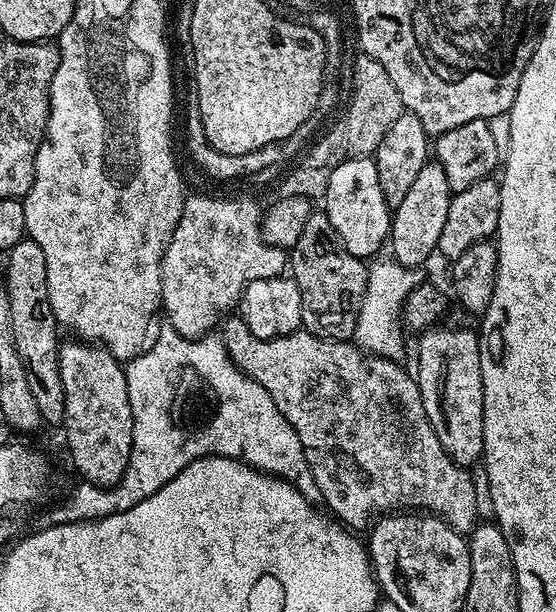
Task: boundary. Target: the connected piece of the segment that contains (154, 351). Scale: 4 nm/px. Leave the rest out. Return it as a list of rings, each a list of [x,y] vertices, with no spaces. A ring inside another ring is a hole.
[[[168,322],[163,323],[163,328],[161,325],[154,343],[150,345],[150,349],[144,354],[140,354],[135,360],[129,361],[129,363],[125,365],[125,370],[126,381],[128,382],[128,402],[132,406],[132,418],[134,419],[134,441],[132,442],[132,450],[128,458],[128,466],[124,470],[120,482],[109,490],[86,490],[90,492],[72,493],[70,500],[60,505],[59,508],[51,510],[49,521],[51,525],[80,524],[83,520],[100,522],[105,516],[125,514],[130,508],[135,508],[137,504],[144,502],[144,498],[156,494],[156,490],[160,490],[160,486],[170,483],[170,480],[176,478],[176,474],[180,470],[188,468],[193,460],[199,460],[201,456],[208,456],[211,458],[230,456],[232,459],[240,460],[243,464],[251,468],[258,469],[258,471],[263,474],[273,474],[277,476],[279,481],[287,480],[290,485],[294,487],[296,492],[304,494],[312,502],[319,499],[318,487],[312,478],[312,470],[308,466],[308,458],[304,458],[304,446],[300,442],[296,430],[288,422],[288,418],[284,418],[284,414],[280,414],[280,410],[276,410],[276,402],[272,402],[268,390],[264,390],[264,386],[260,386],[260,382],[256,382],[251,376],[246,375],[246,373],[230,359],[226,345],[222,343],[217,335],[207,334],[201,338],[191,338],[175,332],[172,325]]]

